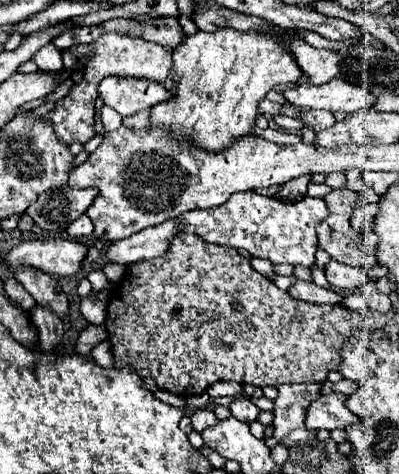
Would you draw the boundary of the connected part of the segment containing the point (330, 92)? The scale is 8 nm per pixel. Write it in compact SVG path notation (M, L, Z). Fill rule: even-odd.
M342 78L330 80L322 86L310 86L308 82L304 82L294 90L284 90L284 98L302 110L322 108L328 112L342 110L348 114L370 108L376 102L376 98L368 90L358 84L344 82Z

